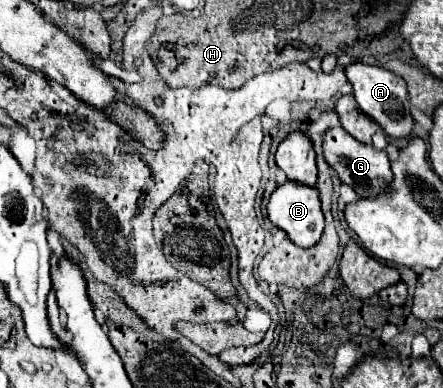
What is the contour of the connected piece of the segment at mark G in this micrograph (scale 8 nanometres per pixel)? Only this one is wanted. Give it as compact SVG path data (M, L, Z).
M330 128L324 132L324 160L338 172L340 180L354 188L358 196L376 196L382 192L384 184L390 182L392 170L388 162L388 154L384 150L376 150L372 146L366 146L352 138L346 130L342 128Z

